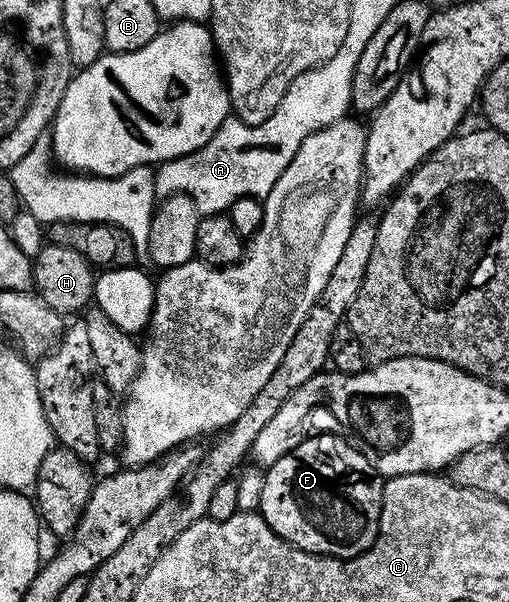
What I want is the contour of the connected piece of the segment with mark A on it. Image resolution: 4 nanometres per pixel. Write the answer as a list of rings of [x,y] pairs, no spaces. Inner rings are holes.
[[[346,47],[336,49],[336,53],[332,53],[332,57],[328,57],[328,61],[324,61],[318,67],[300,72],[296,81],[292,81],[292,85],[288,85],[284,97],[280,97],[280,105],[276,105],[276,109],[268,117],[268,121],[264,121],[260,125],[248,125],[239,119],[227,117],[220,125],[220,129],[216,129],[216,133],[212,133],[212,137],[203,147],[187,155],[169,159],[167,163],[157,164],[154,171],[155,196],[159,200],[164,200],[171,199],[174,195],[186,195],[196,205],[199,216],[225,212],[232,205],[232,201],[236,201],[240,197],[249,195],[265,197],[272,189],[272,185],[276,185],[276,181],[280,181],[280,173],[284,173],[284,169],[288,169],[288,161],[292,161],[292,157],[296,157],[296,149],[300,149],[300,145],[304,145],[304,137],[347,118],[348,112],[351,110],[353,73],[356,72],[356,65],[361,55],[358,49],[350,50]]]

